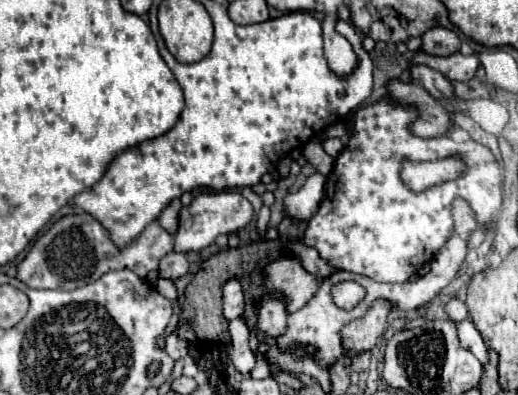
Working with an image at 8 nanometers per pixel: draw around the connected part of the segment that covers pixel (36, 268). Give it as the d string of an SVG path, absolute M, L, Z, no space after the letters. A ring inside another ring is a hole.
M67 215L55 221L31 247L27 257L17 267L17 279L31 289L61 289L73 291L87 283L93 283L101 275L115 269L131 269L141 279L147 273L157 271L159 261L173 251L173 237L157 223L149 223L143 233L125 247L117 247L109 231L91 215Z

